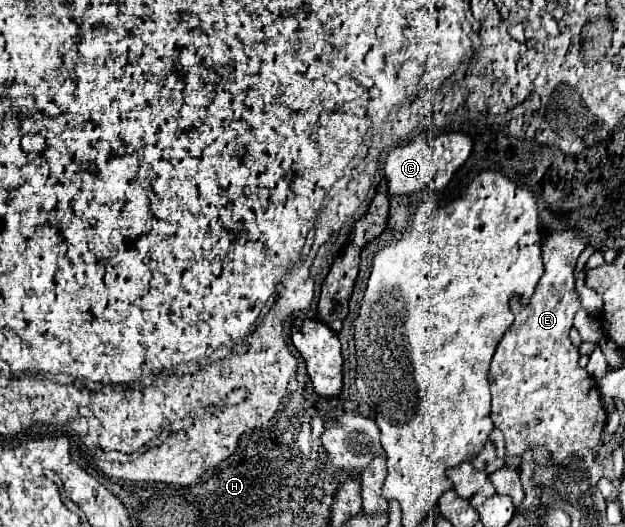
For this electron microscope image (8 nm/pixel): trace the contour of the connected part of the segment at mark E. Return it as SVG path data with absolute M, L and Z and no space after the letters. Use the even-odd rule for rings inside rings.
M573 230L547 236L543 242L545 274L541 276L539 286L529 300L529 306L521 306L517 300L511 302L515 320L503 334L489 370L493 404L491 420L495 428L503 432L509 456L521 458L533 448L545 448L551 452L551 460L559 464L581 450L595 450L603 444L607 412L595 380L589 378L587 370L579 368L579 350L569 340L573 316L579 310L573 270L585 246L587 240ZM523 372L551 374L535 380L527 378L523 382ZM531 382L537 384L531 386Z

